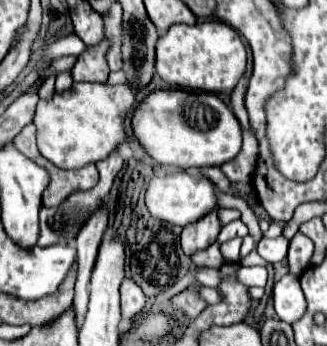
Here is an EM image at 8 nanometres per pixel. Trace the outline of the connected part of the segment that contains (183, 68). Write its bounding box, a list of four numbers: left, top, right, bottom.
[155,18,247,92]

